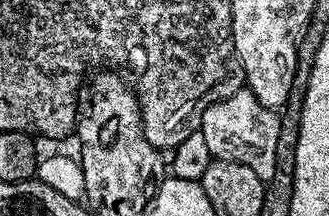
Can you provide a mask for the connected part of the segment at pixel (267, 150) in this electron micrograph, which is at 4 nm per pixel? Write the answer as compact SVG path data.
M244 86L236 94L208 106L202 115L200 130L204 134L204 142L208 142L211 157L240 162L264 182L276 174L276 138L280 138L280 116L275 109L260 106L256 94L252 94L249 88Z

